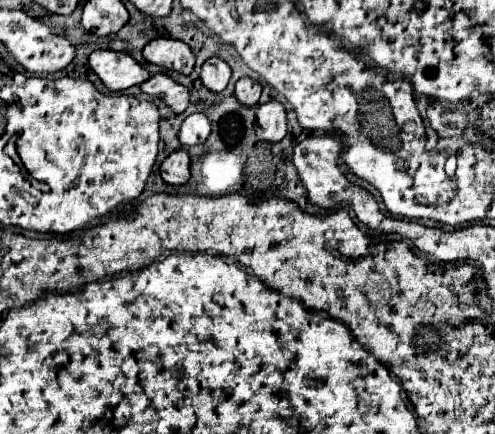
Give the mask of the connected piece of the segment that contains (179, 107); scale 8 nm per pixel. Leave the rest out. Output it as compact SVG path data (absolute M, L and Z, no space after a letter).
M163 73L151 75L145 83L141 83L141 91L151 97L159 97L175 115L183 113L189 103L189 91Z

